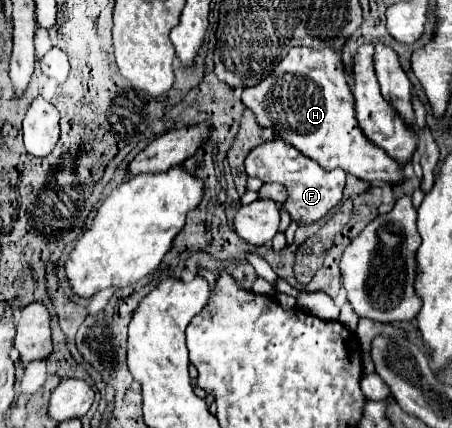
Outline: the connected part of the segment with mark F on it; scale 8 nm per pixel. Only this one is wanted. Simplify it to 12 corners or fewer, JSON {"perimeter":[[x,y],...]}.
{"perimeter":[[280,138],[246,174],[284,184],[282,208],[310,224],[340,202],[344,170],[324,170]]}

